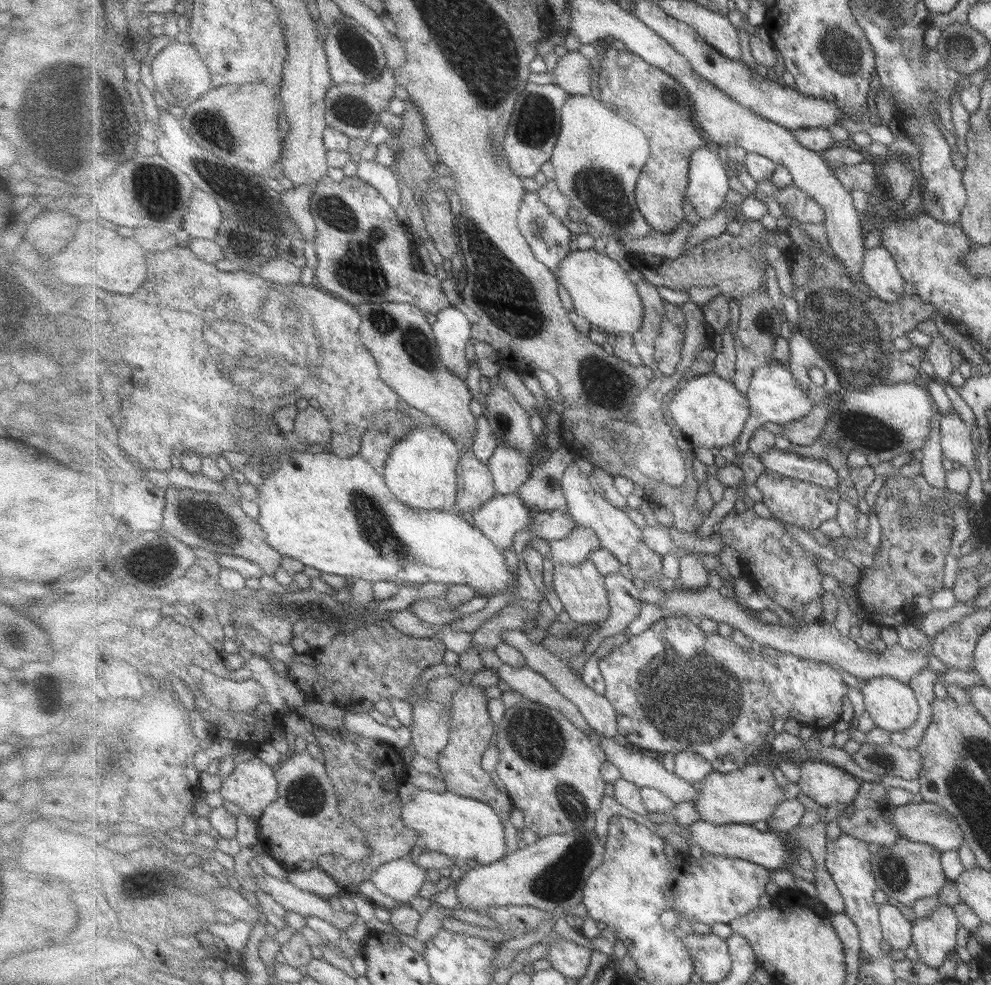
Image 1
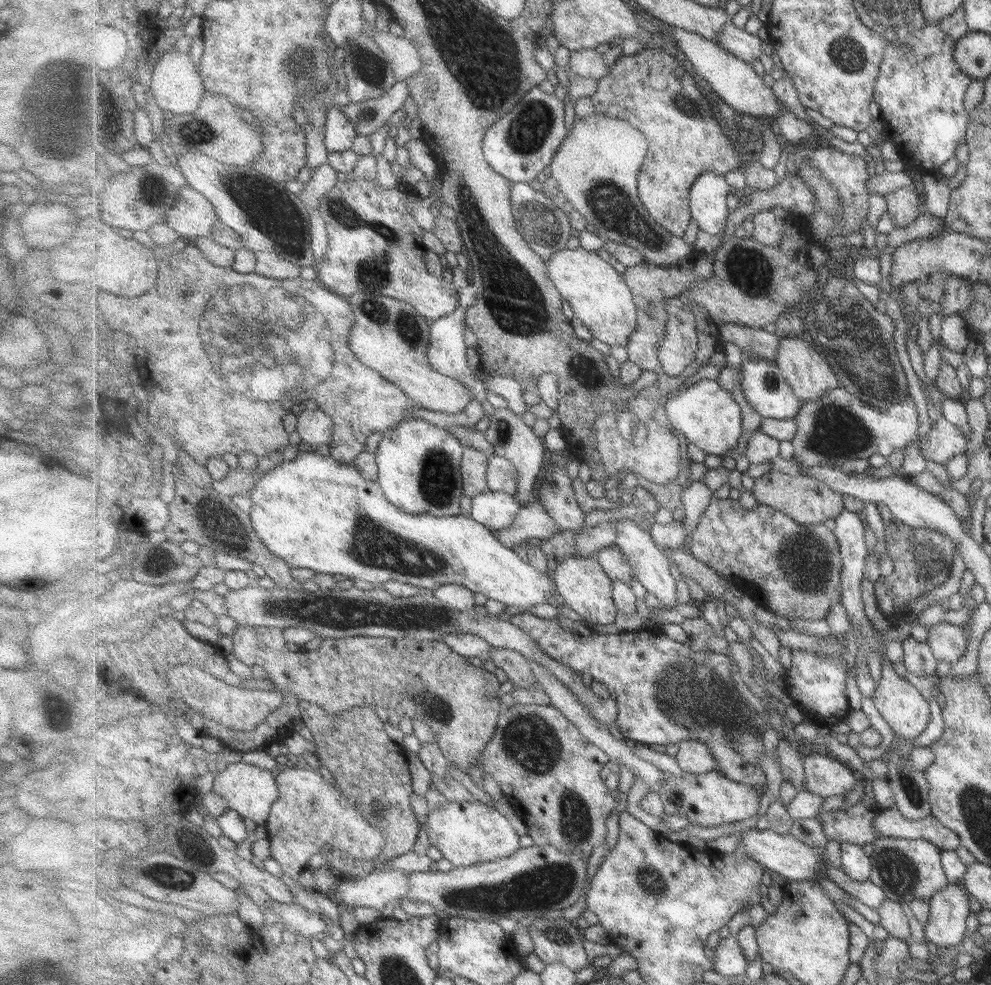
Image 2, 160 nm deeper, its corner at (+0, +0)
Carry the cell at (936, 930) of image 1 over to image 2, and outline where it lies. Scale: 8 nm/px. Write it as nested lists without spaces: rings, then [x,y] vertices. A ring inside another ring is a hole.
[[[949,884],[935,893],[930,899],[930,917],[923,931],[931,948],[957,946],[967,934],[967,918],[971,916],[971,902],[968,890],[962,884]]]

